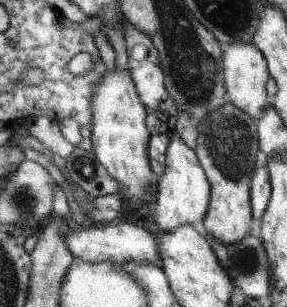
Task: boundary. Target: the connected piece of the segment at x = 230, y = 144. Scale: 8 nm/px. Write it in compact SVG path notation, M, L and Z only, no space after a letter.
M227 101L216 111L208 113L196 126L196 153L198 161L205 169L206 177L212 186L209 212L203 221L208 235L224 245L240 243L251 231L253 217L252 184L253 172L258 161L264 158L261 148L261 134L258 133L258 119L238 109Z

